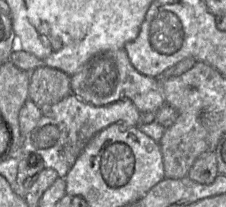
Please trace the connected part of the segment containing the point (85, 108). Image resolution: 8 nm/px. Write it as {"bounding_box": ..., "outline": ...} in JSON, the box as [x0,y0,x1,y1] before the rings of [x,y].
{"bounding_box":[20,93,140,178],"outline":[[[72,93],[60,102],[40,109],[41,117],[35,128],[24,137],[20,153],[39,155],[44,168],[54,169],[61,178],[67,175],[85,146],[97,133],[115,123],[137,126],[140,119],[139,110],[129,99],[106,106],[94,106]]]}

